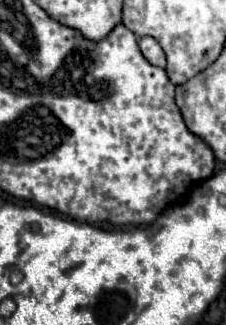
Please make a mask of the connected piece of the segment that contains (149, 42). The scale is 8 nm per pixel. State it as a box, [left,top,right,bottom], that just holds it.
[139,37,165,67]

